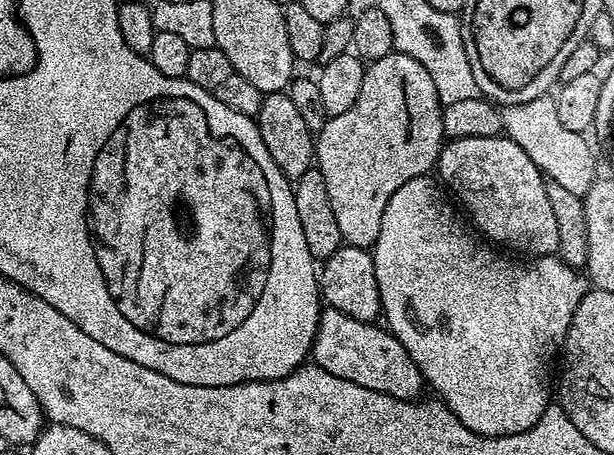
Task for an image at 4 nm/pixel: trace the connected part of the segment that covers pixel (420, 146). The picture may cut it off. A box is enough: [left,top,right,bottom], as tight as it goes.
[314,51,446,250]

